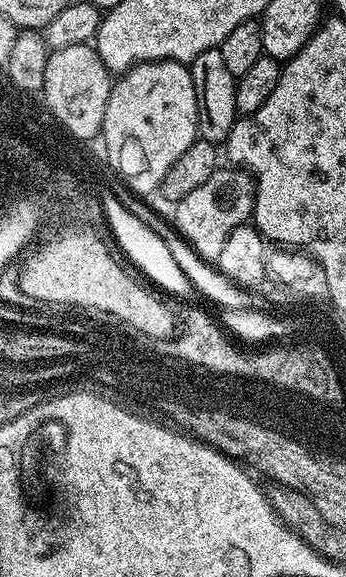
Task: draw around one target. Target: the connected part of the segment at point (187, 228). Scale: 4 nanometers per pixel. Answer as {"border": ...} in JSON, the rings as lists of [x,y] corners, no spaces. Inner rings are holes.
{"border":[[[218,169],[210,181],[198,185],[198,189],[193,189],[187,197],[182,197],[182,201],[174,204],[176,230],[203,259],[209,261],[219,260],[226,237],[252,219],[254,187],[249,176],[236,169],[227,170]]]}

